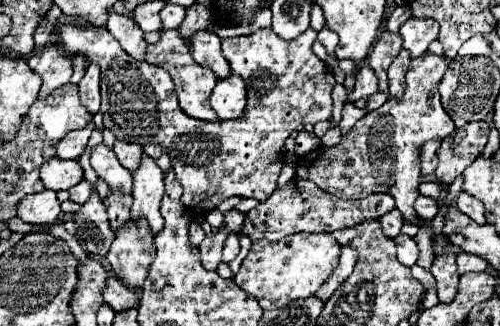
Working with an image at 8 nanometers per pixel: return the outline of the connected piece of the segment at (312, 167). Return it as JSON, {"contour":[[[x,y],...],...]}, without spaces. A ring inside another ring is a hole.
{"contour":[[[425,52],[419,58],[413,58],[411,66],[407,70],[407,76],[405,76],[407,78],[407,88],[405,88],[403,100],[389,98],[381,108],[365,114],[353,126],[353,130],[347,136],[341,138],[339,146],[335,146],[335,148],[319,146],[317,150],[313,150],[307,156],[303,156],[299,160],[299,164],[297,164],[295,176],[313,180],[321,190],[325,190],[329,194],[335,194],[335,196],[339,196],[343,200],[359,200],[359,198],[365,198],[369,194],[379,194],[379,192],[389,194],[389,196],[395,198],[395,206],[403,214],[405,220],[409,220],[409,222],[417,220],[417,214],[413,210],[413,202],[419,196],[419,192],[417,192],[419,178],[421,178],[419,148],[427,140],[433,140],[433,138],[443,140],[455,130],[453,120],[447,116],[447,112],[443,110],[441,100],[439,100],[439,82],[445,76],[447,66],[449,64],[447,64],[445,56],[437,56],[437,54],[431,54],[431,52]]]}

